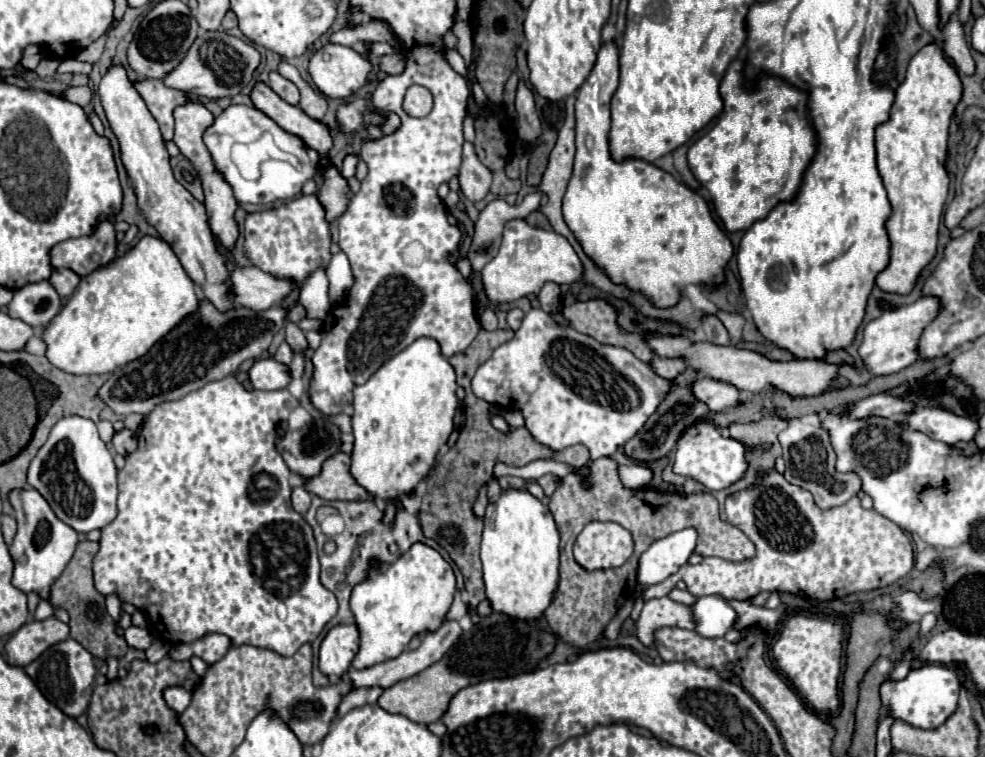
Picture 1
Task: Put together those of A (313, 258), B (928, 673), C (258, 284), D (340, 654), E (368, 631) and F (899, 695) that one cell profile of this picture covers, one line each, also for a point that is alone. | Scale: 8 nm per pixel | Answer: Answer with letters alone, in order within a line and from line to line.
A
B F
C
D
E

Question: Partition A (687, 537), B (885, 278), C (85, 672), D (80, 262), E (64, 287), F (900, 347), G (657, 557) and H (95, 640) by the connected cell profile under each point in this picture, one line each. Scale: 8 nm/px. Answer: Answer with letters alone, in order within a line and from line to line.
A G
B
C
D
E
F
H

